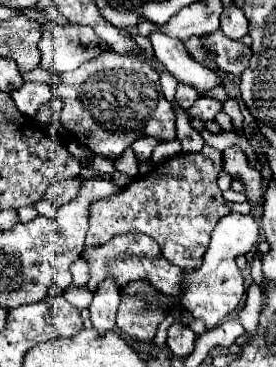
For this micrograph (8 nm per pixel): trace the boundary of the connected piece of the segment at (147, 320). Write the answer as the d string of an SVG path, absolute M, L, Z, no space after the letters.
M121 295L117 327L123 335L143 343L153 341L157 327L165 317L167 313L161 315L161 311L141 311L141 303L137 303L137 299L125 299L125 295Z

